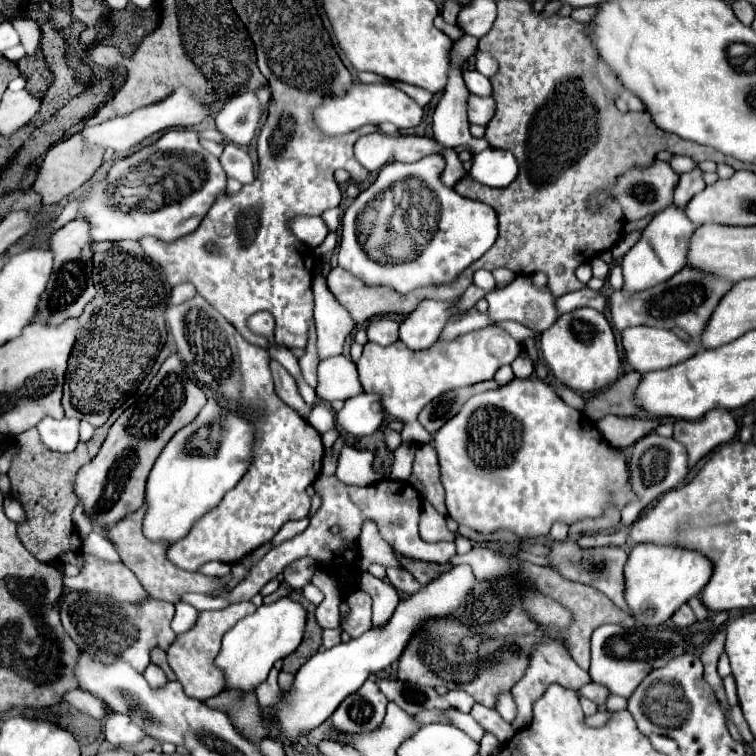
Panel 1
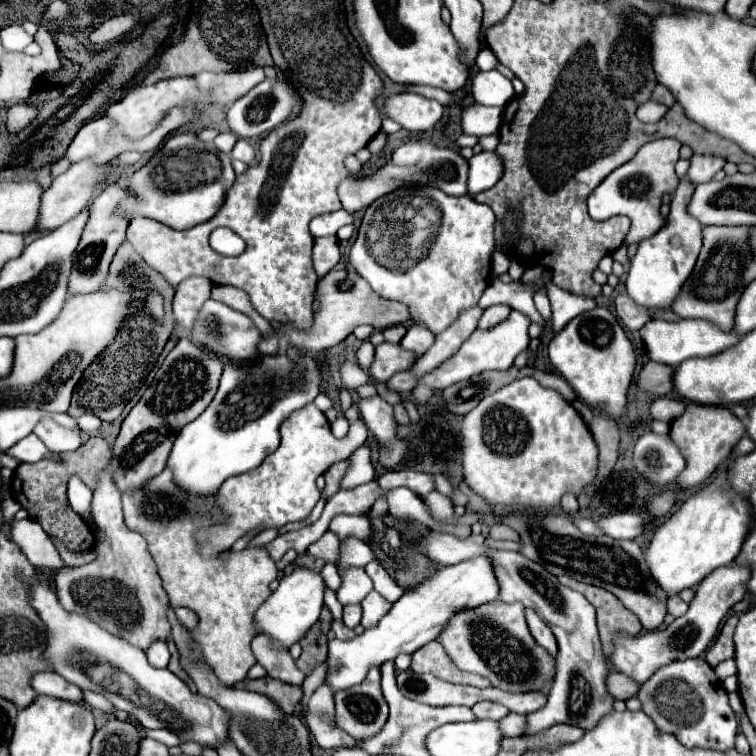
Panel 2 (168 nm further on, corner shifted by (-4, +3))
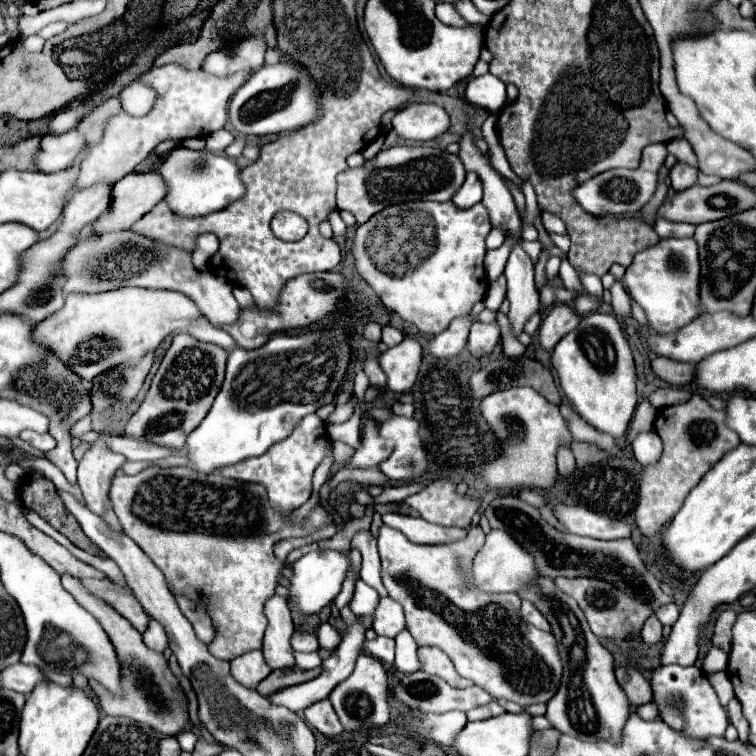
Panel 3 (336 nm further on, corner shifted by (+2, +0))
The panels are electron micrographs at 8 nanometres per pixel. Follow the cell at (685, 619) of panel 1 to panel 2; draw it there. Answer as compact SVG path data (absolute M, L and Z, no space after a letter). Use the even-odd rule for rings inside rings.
M672 595L672 597L668 599L668 613L670 613L672 617L680 617L680 615L684 615L686 609L688 609L688 603L684 603L678 595Z

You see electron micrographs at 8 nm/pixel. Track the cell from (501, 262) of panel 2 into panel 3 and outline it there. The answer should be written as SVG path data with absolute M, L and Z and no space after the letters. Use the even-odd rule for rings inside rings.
M502 274L497 280L489 283L486 296L484 298L484 305L486 308L497 312L506 293L506 278Z

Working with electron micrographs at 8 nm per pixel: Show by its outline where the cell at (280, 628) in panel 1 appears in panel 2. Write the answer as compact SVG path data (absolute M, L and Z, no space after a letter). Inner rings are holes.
M294 563L294 571L282 577L272 597L258 609L258 615L256 615L258 633L270 635L274 643L280 647L292 647L318 621L322 605L324 605L324 591L326 591L326 583L320 573Z

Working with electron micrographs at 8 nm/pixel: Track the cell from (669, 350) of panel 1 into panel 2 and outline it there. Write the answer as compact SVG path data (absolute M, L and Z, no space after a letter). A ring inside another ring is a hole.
M652 319L640 329L640 335L652 361L662 361L664 365L674 365L674 367L692 357L710 357L722 353L724 349L736 345L742 339L742 335L738 335L736 331L722 331L716 323L706 319L680 319L680 321Z

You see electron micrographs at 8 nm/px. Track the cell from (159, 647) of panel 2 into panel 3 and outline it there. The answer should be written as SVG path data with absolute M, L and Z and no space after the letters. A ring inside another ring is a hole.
M150 620L150 626L148 626L148 630L146 630L142 636L144 636L144 644L146 644L148 648L152 648L154 652L164 654L164 652L168 650L166 632L164 632L164 628L162 628L156 620Z

